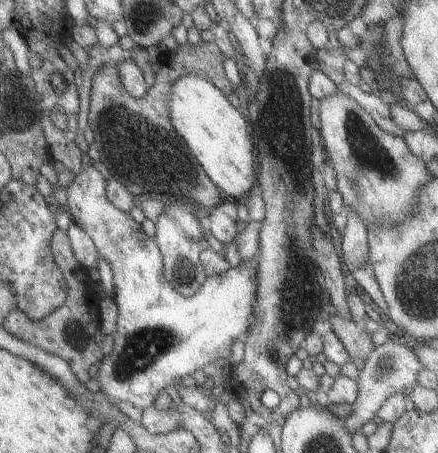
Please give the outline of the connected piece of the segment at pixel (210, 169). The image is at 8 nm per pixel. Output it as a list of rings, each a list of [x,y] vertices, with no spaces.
[[[182,75],[172,83],[169,92],[168,116],[173,131],[182,140],[183,146],[186,146],[188,152],[195,158],[195,161],[203,168],[206,176],[220,192],[234,198],[236,203],[242,203],[251,191],[255,191],[255,156],[248,124],[244,121],[244,116],[228,103],[225,94],[221,90],[196,75]]]

